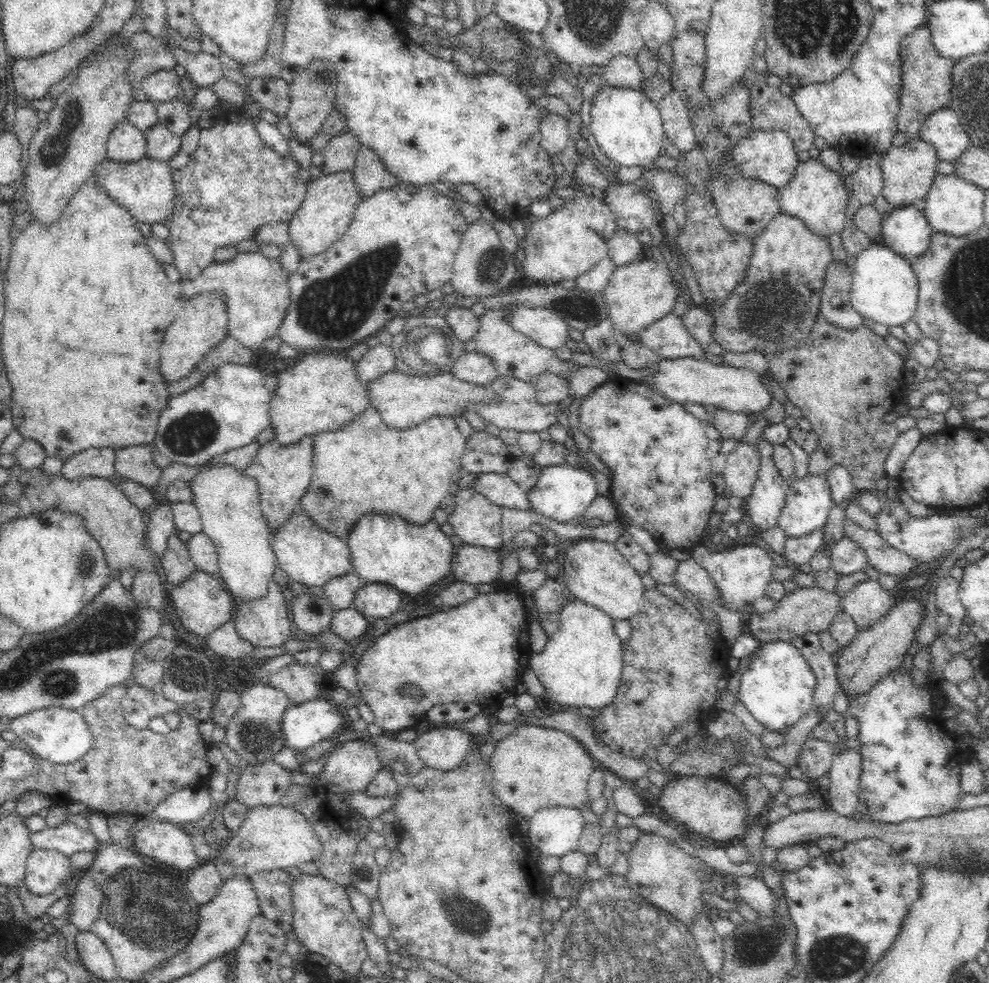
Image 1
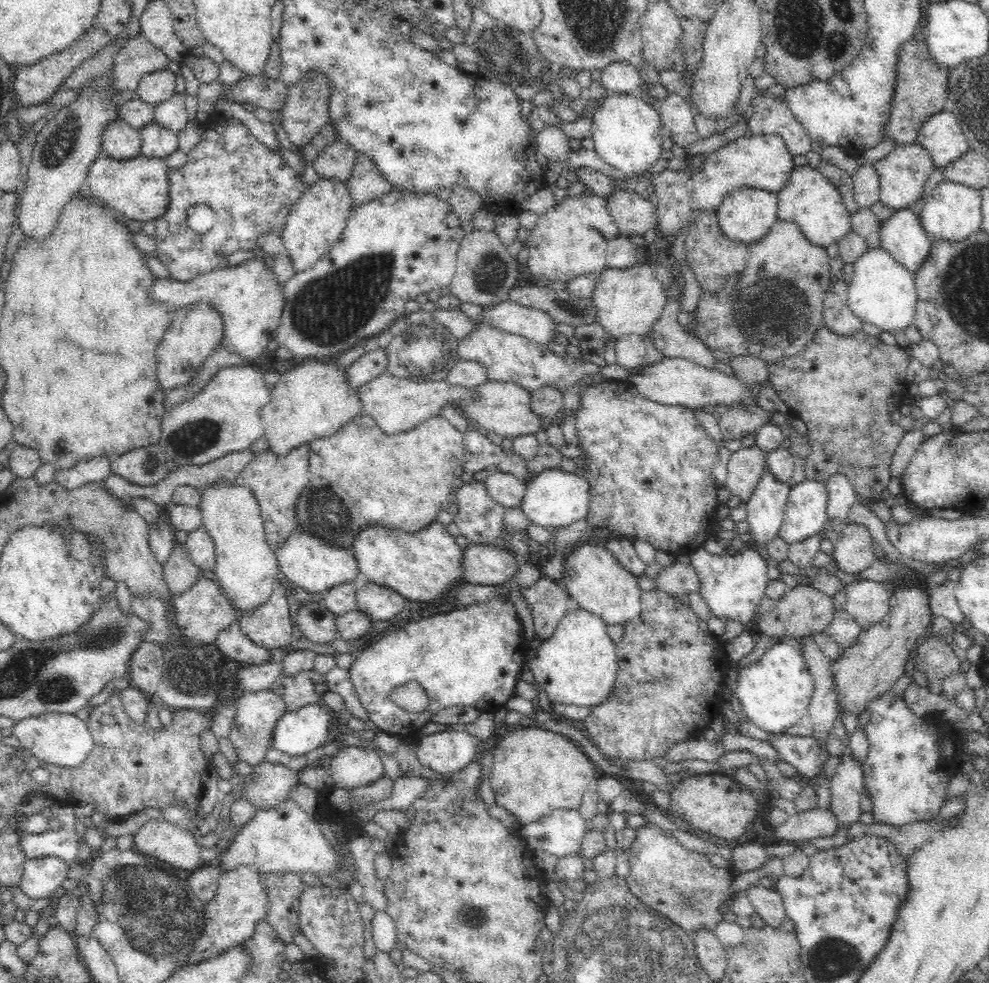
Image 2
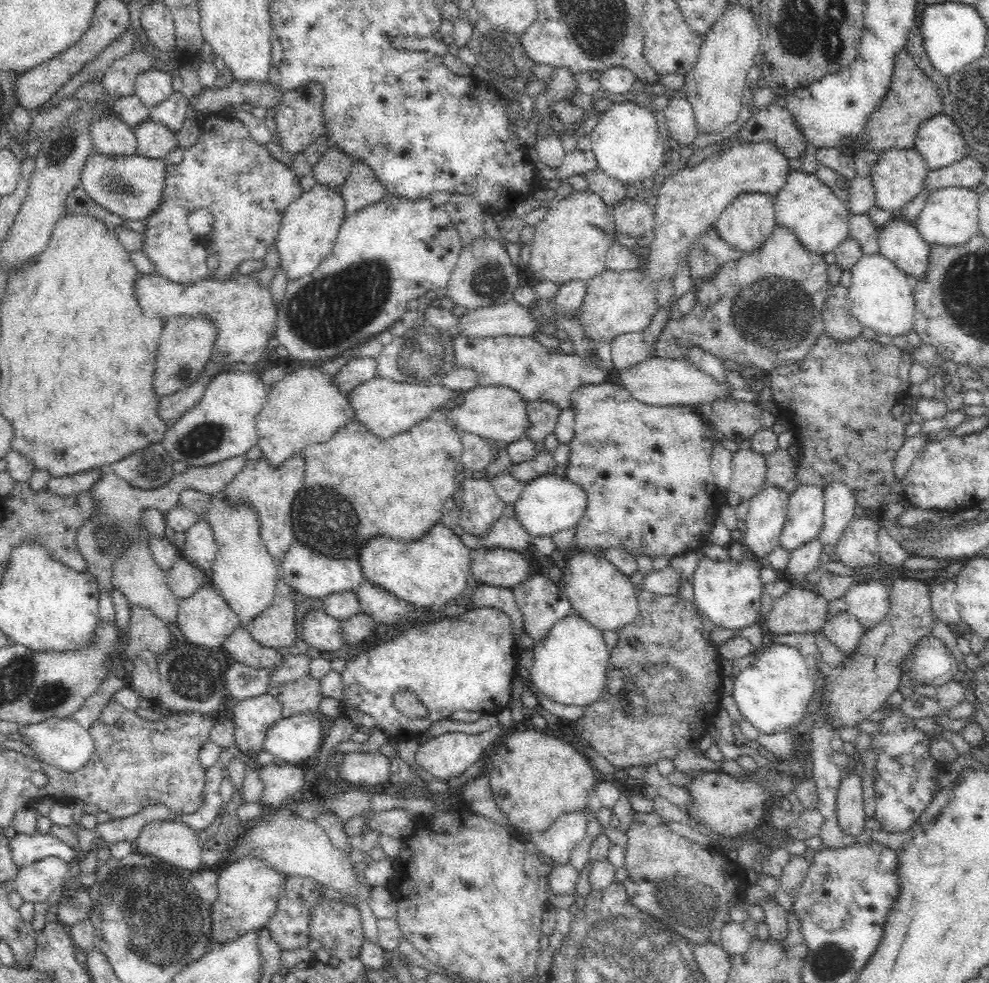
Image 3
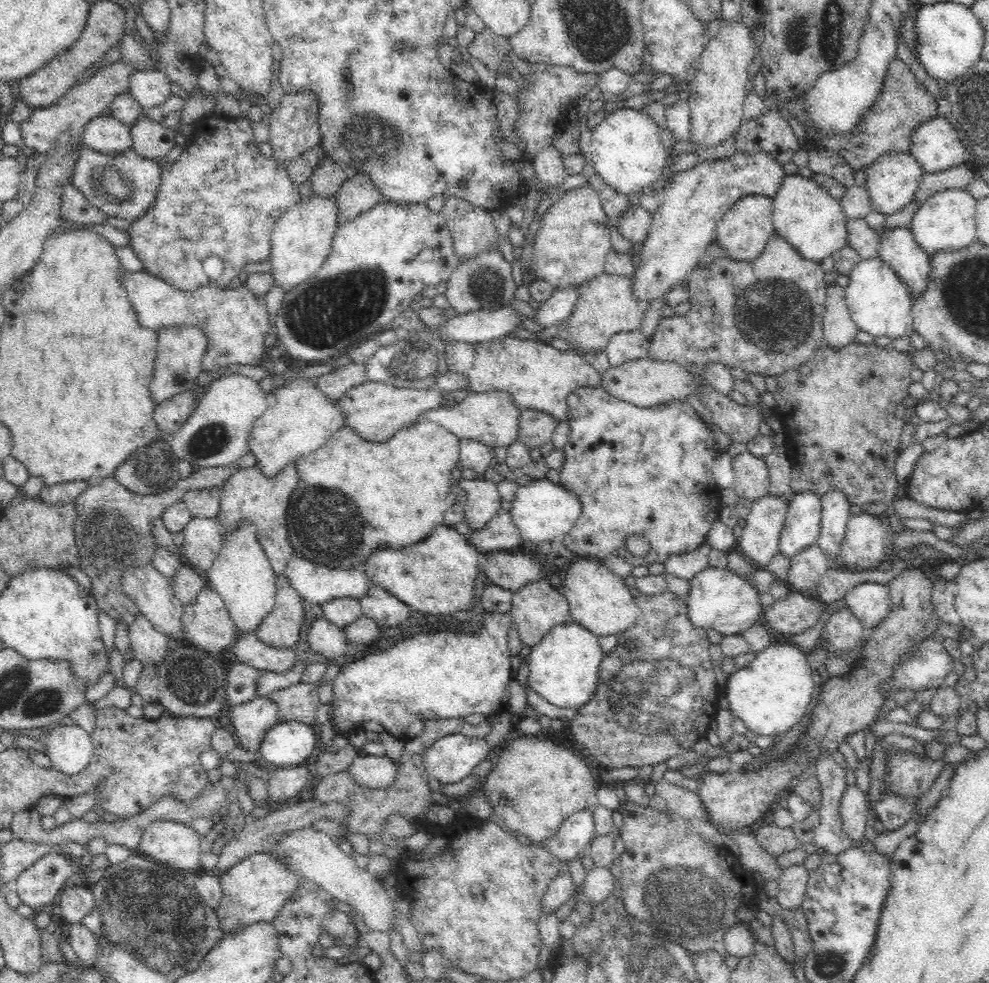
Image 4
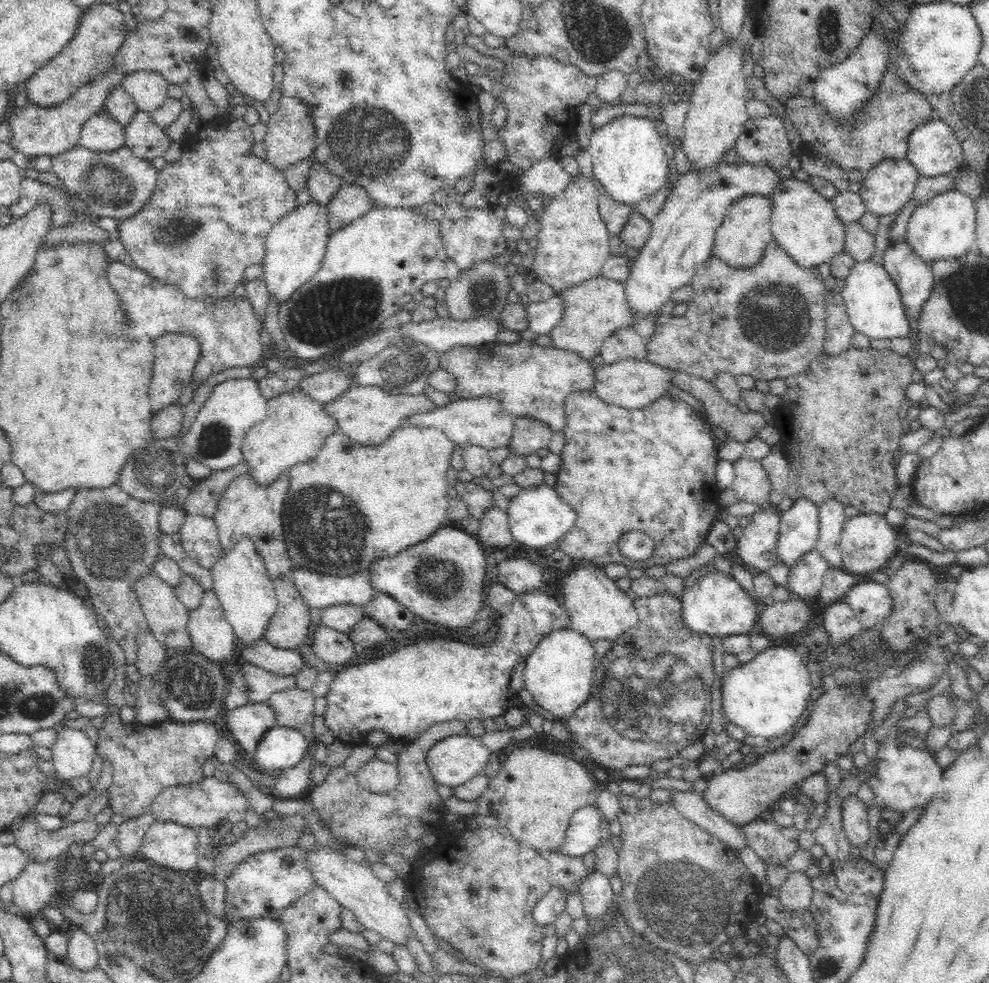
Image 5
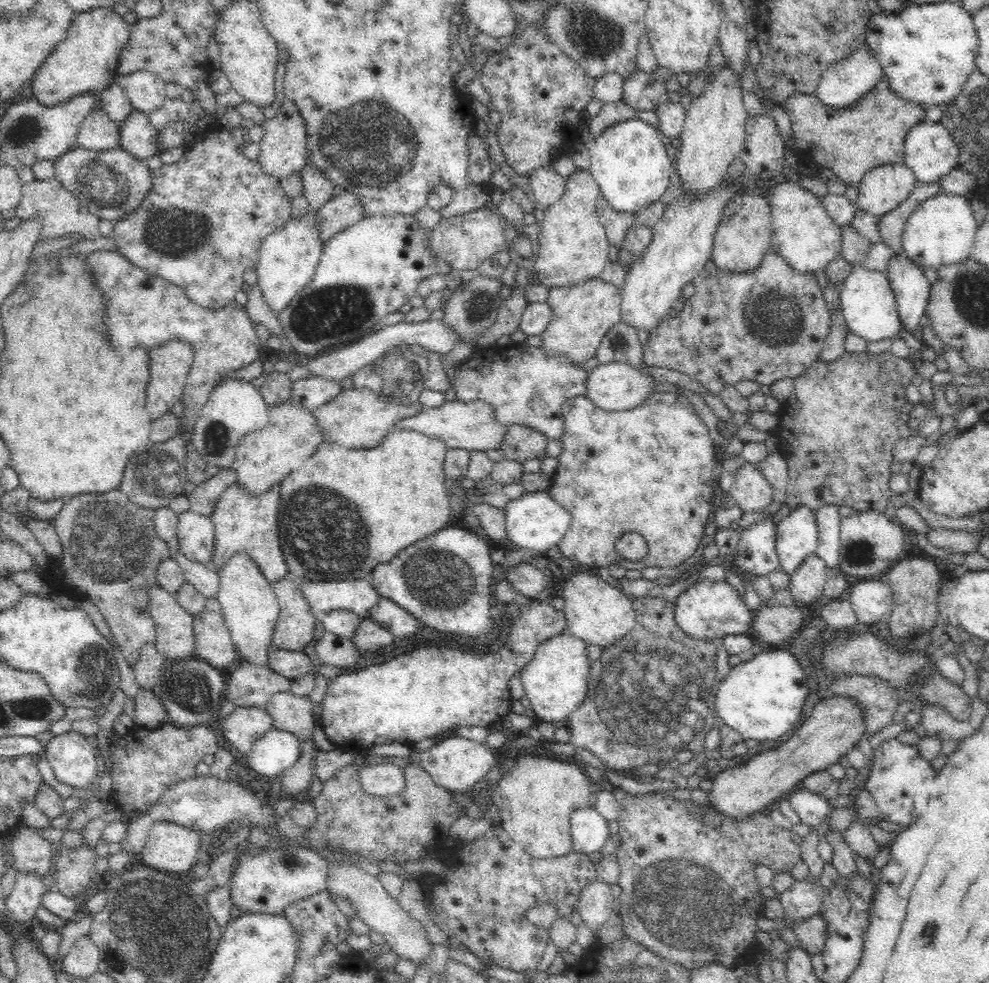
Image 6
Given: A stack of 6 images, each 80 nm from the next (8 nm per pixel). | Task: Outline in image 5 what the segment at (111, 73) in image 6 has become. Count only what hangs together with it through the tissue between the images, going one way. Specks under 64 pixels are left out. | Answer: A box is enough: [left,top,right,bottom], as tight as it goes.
[25,4,128,108]

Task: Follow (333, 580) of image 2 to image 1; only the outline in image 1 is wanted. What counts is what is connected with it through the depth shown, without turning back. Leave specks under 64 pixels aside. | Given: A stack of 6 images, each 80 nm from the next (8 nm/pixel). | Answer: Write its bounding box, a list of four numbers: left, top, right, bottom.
[271,511,354,588]

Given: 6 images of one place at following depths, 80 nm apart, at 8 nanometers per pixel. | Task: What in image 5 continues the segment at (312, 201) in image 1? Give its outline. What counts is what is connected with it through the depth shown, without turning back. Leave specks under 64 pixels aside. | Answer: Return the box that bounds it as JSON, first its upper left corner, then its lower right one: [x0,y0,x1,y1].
[264,202,330,305]

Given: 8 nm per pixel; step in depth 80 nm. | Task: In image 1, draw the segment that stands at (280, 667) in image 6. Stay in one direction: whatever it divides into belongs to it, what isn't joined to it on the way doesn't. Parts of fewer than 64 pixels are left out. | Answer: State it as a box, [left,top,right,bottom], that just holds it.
[206,621,255,660]

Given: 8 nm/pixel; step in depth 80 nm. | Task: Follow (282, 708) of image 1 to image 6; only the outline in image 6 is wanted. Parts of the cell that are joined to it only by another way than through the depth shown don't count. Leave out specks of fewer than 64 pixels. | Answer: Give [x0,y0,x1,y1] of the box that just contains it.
[220,707,273,756]

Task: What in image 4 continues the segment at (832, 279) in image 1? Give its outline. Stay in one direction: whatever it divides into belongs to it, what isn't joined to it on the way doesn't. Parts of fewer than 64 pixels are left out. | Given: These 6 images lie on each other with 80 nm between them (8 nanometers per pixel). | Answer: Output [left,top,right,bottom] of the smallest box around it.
[823,284,858,351]

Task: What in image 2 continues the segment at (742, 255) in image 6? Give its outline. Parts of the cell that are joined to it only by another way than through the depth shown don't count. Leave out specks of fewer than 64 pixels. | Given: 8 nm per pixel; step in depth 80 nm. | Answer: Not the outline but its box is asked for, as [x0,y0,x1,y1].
[716,188,779,244]

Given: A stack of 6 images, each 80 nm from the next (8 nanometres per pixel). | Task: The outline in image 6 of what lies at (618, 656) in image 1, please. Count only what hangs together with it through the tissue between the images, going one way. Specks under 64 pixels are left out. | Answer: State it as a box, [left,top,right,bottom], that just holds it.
[520,632,591,724]

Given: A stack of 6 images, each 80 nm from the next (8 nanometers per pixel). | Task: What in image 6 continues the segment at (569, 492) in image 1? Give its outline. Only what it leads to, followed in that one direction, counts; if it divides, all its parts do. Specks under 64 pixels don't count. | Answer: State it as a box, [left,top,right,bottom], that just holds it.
[503,489,572,551]

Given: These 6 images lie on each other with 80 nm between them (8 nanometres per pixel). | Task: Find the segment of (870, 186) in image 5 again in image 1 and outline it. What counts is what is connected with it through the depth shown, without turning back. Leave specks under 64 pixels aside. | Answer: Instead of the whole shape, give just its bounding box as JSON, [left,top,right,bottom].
[879,138,938,207]

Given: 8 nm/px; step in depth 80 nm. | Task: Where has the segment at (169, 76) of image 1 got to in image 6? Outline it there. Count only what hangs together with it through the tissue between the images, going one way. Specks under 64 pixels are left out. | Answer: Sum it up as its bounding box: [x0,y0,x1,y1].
[115,71,167,115]

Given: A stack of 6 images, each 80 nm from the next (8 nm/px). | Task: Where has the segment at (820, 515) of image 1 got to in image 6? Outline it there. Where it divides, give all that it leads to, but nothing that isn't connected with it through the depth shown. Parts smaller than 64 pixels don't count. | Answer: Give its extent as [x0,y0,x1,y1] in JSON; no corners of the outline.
[775,506,817,574]

